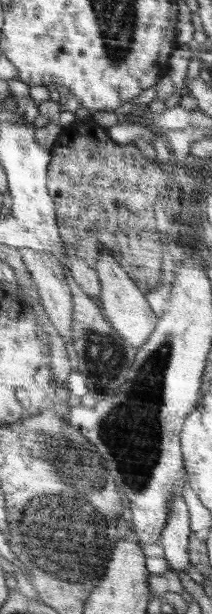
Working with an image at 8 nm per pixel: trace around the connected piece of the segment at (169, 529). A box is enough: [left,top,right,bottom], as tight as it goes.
[161,496,193,573]

